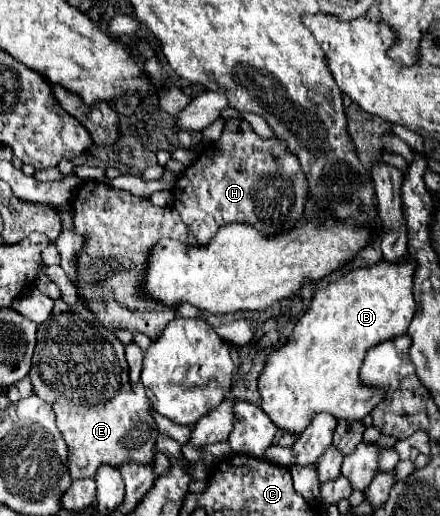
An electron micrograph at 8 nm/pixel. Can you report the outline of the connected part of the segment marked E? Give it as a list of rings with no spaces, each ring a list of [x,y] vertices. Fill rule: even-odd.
[[[57,299],[51,317],[37,329],[37,347],[33,353],[29,379],[33,383],[33,393],[47,401],[57,415],[57,427],[69,447],[69,473],[73,481],[85,477],[93,479],[101,465],[121,467],[127,461],[139,461],[143,465],[153,461],[155,439],[159,431],[151,417],[151,403],[145,395],[145,389],[141,383],[129,381],[123,349],[125,347],[121,341],[109,329],[105,329],[81,303],[65,305],[61,299]]]

